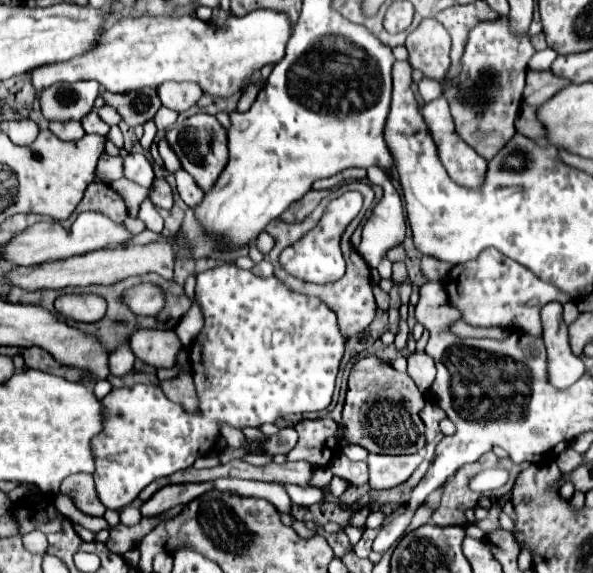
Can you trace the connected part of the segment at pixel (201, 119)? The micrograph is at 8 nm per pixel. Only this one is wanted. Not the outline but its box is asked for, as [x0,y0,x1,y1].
[167,113,229,191]

